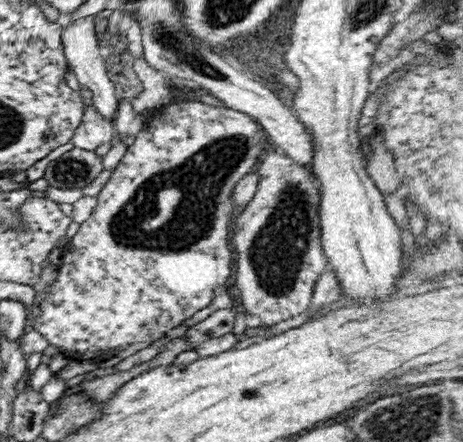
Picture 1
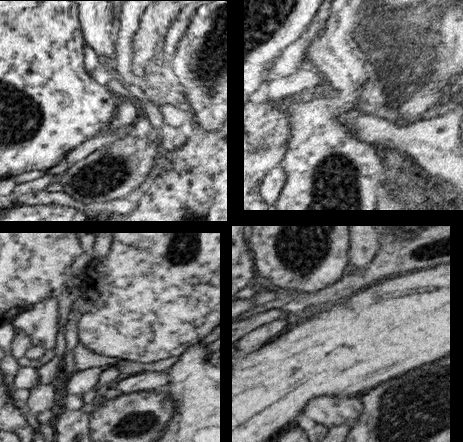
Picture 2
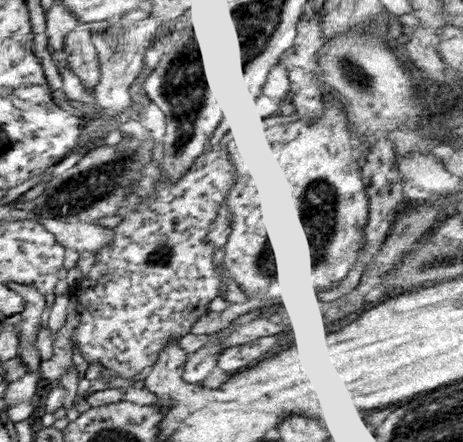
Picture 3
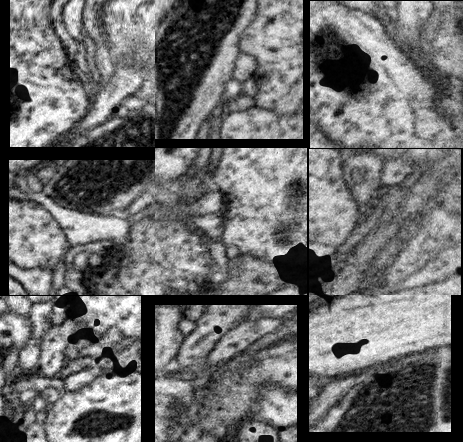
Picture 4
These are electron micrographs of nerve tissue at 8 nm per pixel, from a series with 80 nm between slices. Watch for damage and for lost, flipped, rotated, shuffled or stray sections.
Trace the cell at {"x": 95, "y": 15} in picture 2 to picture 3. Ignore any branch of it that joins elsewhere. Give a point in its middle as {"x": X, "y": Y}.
{"x": 59, "y": 20}

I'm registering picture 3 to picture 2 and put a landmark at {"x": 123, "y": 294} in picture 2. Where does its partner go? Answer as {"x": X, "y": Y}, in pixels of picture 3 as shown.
{"x": 104, "y": 299}

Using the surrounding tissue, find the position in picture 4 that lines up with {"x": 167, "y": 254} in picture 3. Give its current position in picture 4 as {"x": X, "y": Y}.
{"x": 167, "y": 233}

